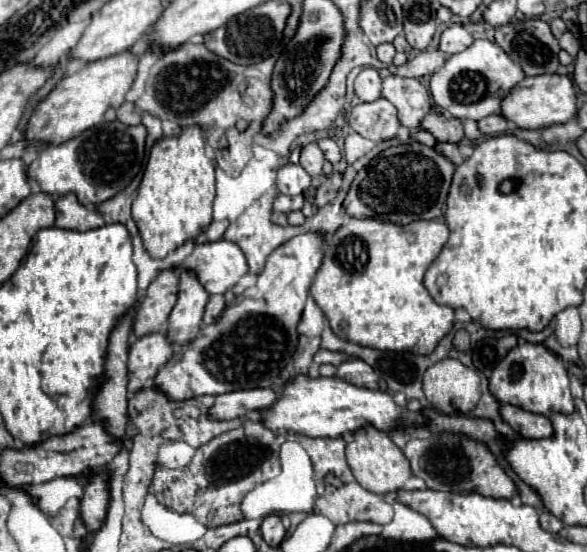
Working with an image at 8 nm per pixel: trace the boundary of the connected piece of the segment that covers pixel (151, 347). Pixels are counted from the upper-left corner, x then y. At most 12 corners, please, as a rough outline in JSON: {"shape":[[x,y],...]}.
{"shape":[[160,332],[128,352],[128,390],[138,392],[172,356]]}

